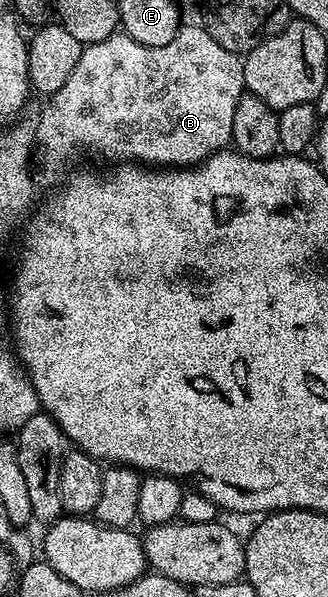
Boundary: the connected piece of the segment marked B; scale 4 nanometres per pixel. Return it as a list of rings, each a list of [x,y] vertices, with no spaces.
[[[185,24],[176,32],[174,39],[170,39],[170,43],[162,47],[146,47],[130,39],[128,33],[117,31],[111,33],[106,39],[102,39],[102,43],[84,46],[74,71],[70,71],[70,79],[66,79],[66,83],[62,83],[62,87],[58,87],[58,91],[51,94],[50,99],[45,100],[48,102],[45,103],[44,110],[39,110],[36,119],[35,148],[39,152],[41,149],[45,159],[53,161],[56,165],[62,164],[67,157],[72,157],[83,149],[92,153],[97,145],[101,155],[106,160],[112,161],[108,163],[143,163],[148,167],[191,167],[201,164],[207,157],[220,152],[221,149],[229,148],[234,127],[234,107],[238,105],[238,99],[244,96],[245,92],[243,60],[237,54],[226,51],[226,47],[222,47],[222,43],[218,43],[218,39],[210,36],[199,24]]]

